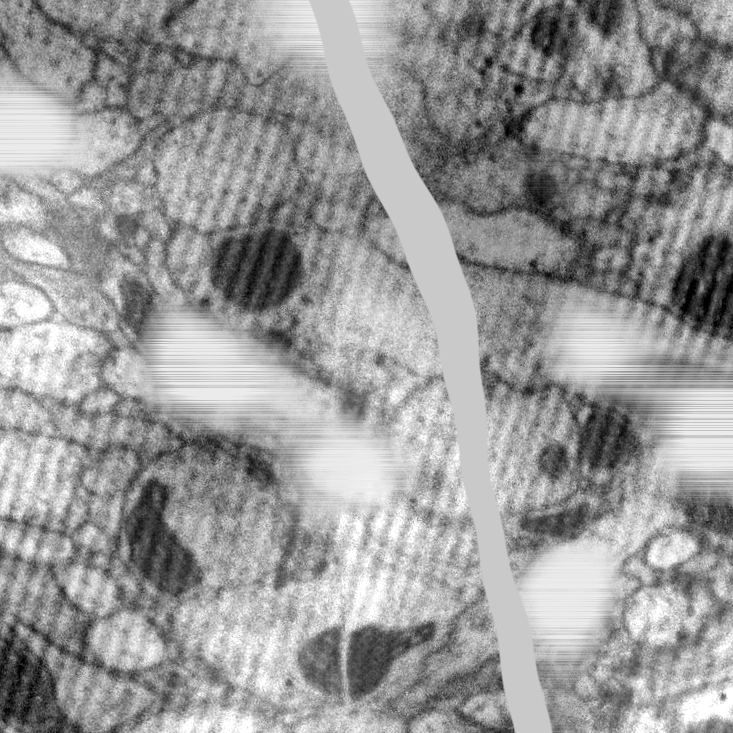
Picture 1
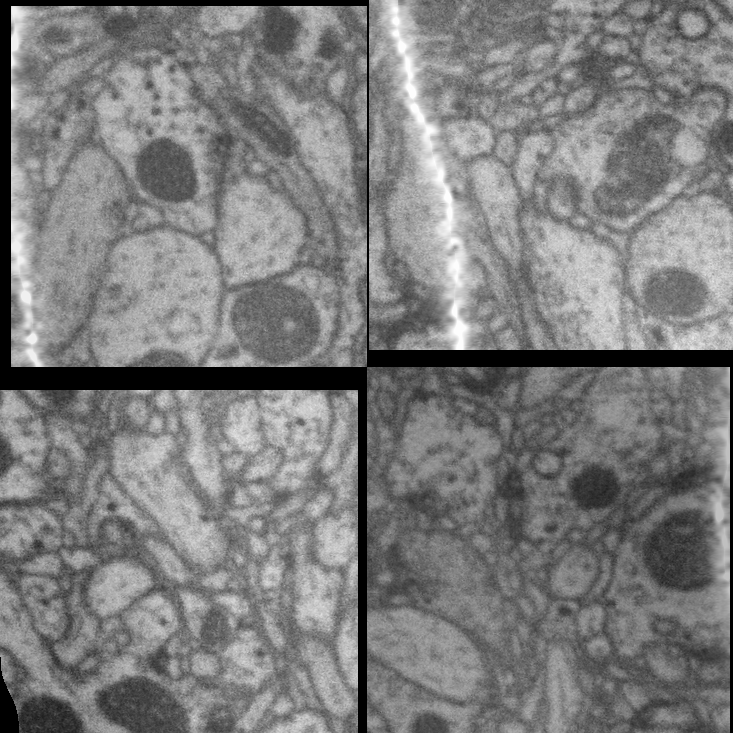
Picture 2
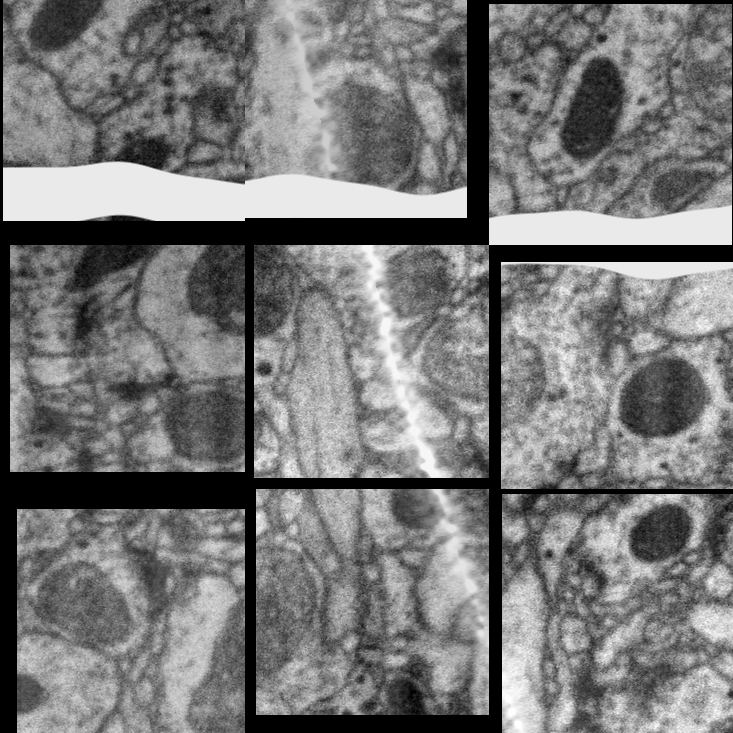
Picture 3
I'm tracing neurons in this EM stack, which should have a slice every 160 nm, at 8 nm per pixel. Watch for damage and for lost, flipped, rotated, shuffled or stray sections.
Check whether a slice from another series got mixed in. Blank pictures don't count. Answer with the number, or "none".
1

